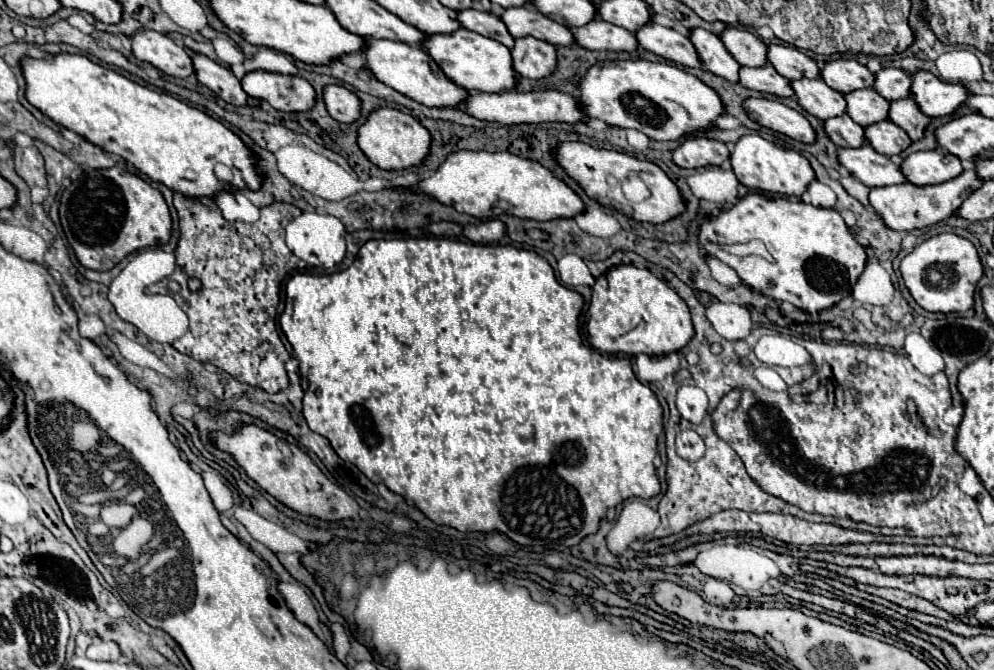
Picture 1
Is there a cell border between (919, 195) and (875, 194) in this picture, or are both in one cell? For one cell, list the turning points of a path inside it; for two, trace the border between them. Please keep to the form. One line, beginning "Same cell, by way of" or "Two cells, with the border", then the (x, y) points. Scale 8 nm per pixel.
Same cell, by way of (897, 194)

